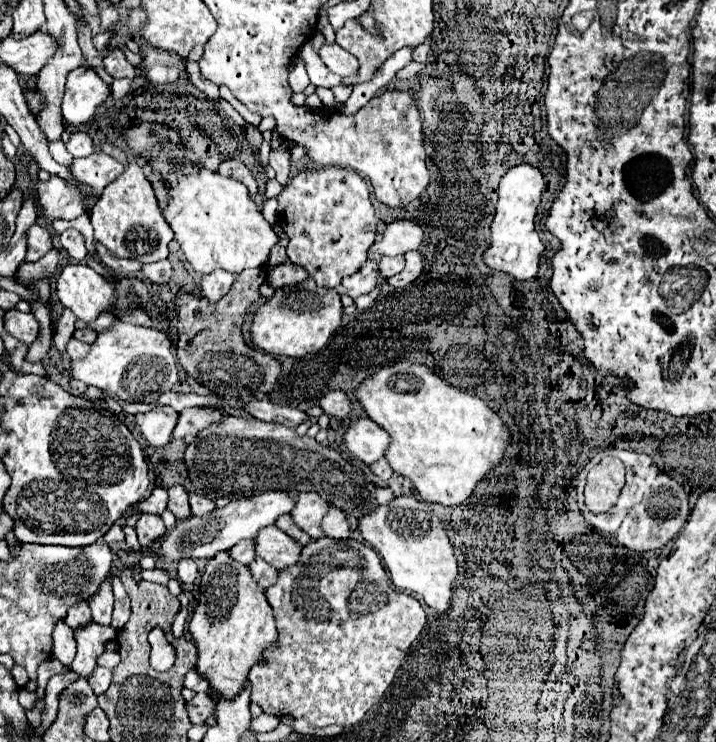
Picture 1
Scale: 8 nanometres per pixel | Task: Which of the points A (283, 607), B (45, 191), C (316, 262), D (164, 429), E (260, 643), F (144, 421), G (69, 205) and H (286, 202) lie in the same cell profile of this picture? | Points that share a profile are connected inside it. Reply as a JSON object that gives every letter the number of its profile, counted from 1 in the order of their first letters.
{"A":1,"B":2,"C":3,"D":4,"E":5,"F":4,"G":2,"H":3}

